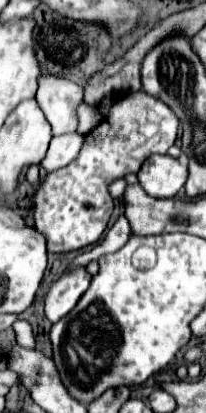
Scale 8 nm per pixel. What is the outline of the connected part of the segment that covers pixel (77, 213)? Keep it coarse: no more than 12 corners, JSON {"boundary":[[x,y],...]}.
{"boundary":[[130,93],[84,135],[78,157],[32,195],[48,253],[100,241],[108,185],[136,173],[154,135],[180,123]]}

